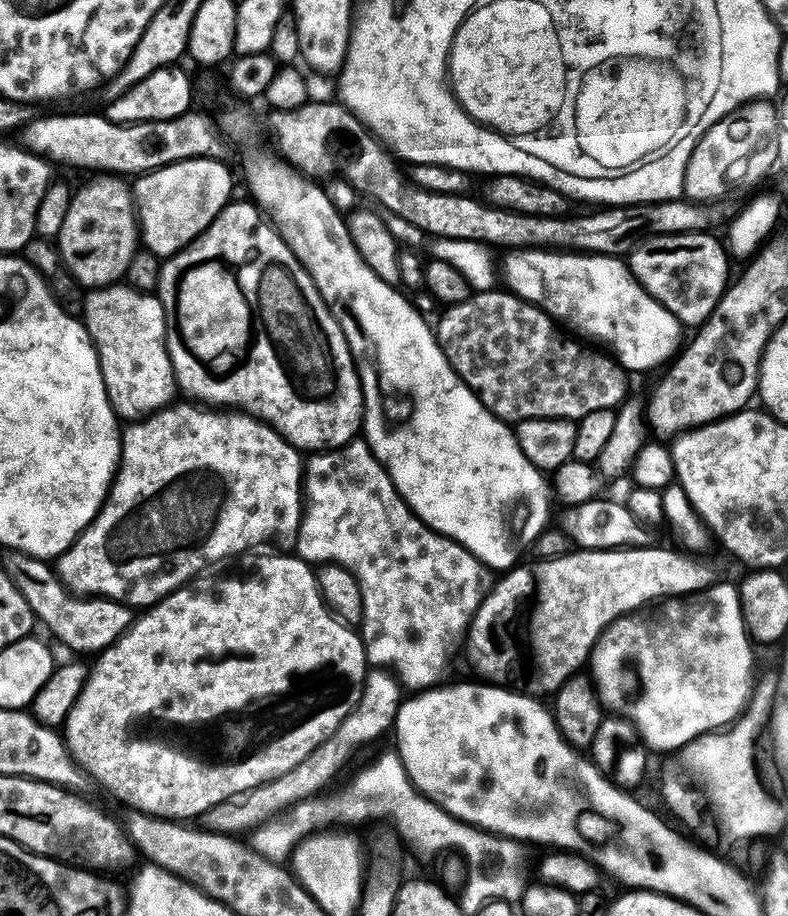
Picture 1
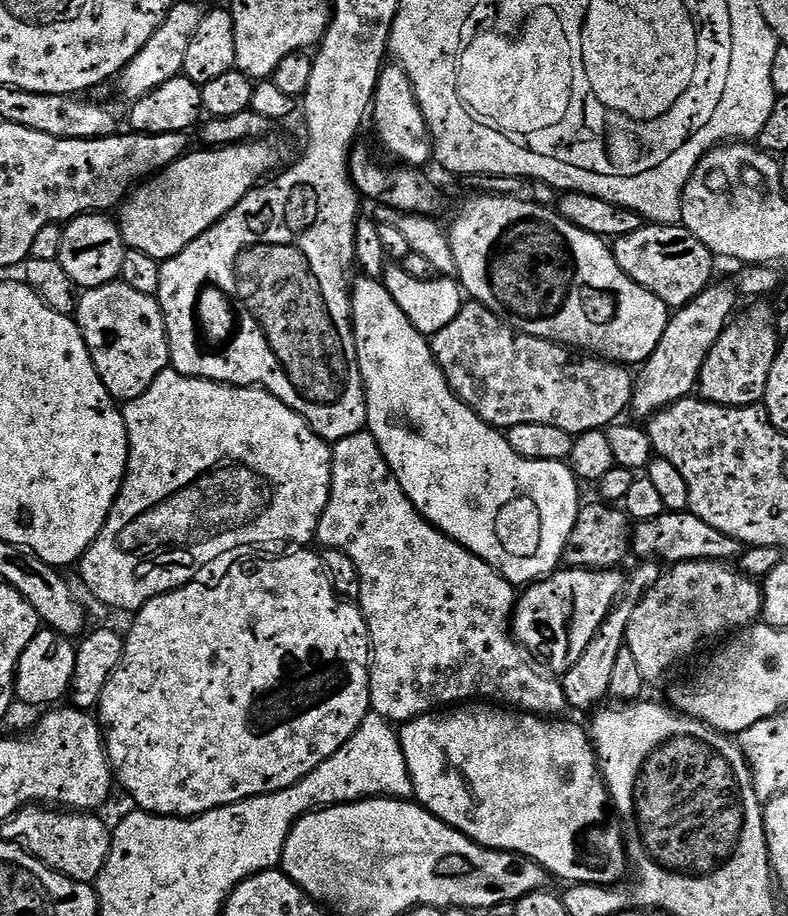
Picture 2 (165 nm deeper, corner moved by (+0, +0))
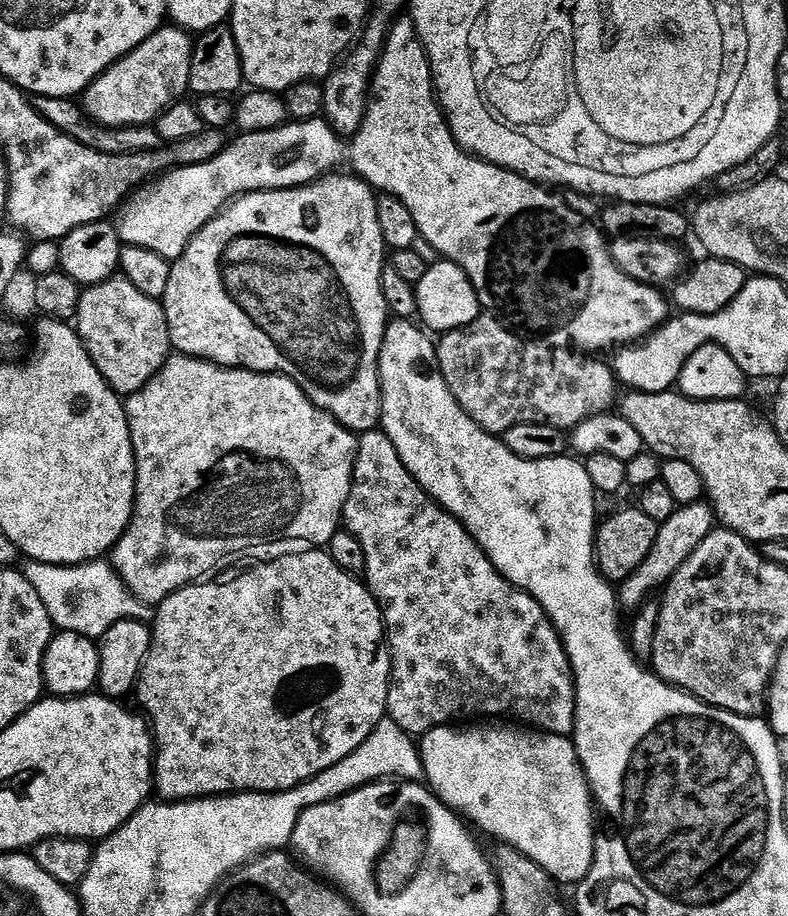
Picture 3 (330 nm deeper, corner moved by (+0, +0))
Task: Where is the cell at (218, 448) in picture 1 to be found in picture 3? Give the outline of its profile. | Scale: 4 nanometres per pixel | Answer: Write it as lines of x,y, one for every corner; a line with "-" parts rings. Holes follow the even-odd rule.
176,354
167,360
162,366
162,370
158,370
158,374
154,378
150,378
150,382
146,382
146,386
142,386
142,390
138,390
133,396
127,397
126,411
128,413
130,434
132,435
132,449
136,455
136,511
132,523
128,525
127,532
124,533
122,539
118,541
115,548
112,549
110,560
116,571
123,577
124,584
135,593
138,599
145,600
148,604
153,606
158,606
170,594
177,592
179,588
185,588
186,585
193,582
203,581
205,577
209,575
210,571
218,566
219,559
223,558
223,554
234,552
234,550
237,549
243,549
250,544
256,544
256,540
276,540
276,536
303,536
307,537
307,540
323,541
328,546
336,532
341,531
344,507
350,498
352,479
356,473
356,454
360,450
360,441
357,433
351,432
348,428
341,426
330,413
320,411
320,409
313,404
311,398
288,376
269,374
266,372
249,372
243,368
221,368
220,365
213,364
210,360
199,360
196,356

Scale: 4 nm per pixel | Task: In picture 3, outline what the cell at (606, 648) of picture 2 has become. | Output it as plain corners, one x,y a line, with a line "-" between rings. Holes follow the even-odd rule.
705,501
694,504
686,504
677,507
675,514
667,519
666,523
659,525
655,546
648,554
646,560
629,575
627,579
621,581
618,588
618,600
625,607
639,607
647,599
654,588
667,585
680,566
686,562
690,556
701,545
701,542
709,536
715,529
716,515
713,507

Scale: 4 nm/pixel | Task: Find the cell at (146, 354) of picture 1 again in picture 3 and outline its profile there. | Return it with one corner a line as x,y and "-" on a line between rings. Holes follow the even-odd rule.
123,278
103,280
100,284
85,287
80,293
80,305
74,321
74,327
84,341
84,349
88,351
93,362
98,366
102,378
121,397
133,396
150,378
162,370
162,366
170,359
170,341
168,323
164,317
165,305
158,300
146,298
142,290
138,290
130,281

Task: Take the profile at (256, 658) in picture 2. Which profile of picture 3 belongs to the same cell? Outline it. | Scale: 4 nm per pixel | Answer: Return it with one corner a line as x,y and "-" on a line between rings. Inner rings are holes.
323,550
311,555
300,555
298,558
289,557
286,560
282,560
279,564
274,564
272,567
256,569
256,572
240,575
236,579
228,580
221,585
215,585
209,578
203,582
188,584
185,588
179,588
177,592
170,594
155,609
152,651
148,654
148,660
144,663
144,671
138,681
138,693
140,692
140,700
144,703
145,708
143,708
143,711
151,718
155,732
154,736
158,743
158,753
154,758
155,787
158,789
158,792
164,795
161,797
168,802
183,802
185,800
211,798
225,794
239,794
241,792
288,792
291,788
297,788
298,785
305,784
308,780
313,780
318,774
330,770
330,766
334,766
334,762
342,762
342,758
354,754
354,750
358,750
358,746
362,746
362,742
366,742
366,738
370,738
370,734
376,729
378,722
385,719
388,710
388,690
391,686
392,650
386,639
384,609
380,601
372,595
372,589
368,587
367,583
343,569
327,551

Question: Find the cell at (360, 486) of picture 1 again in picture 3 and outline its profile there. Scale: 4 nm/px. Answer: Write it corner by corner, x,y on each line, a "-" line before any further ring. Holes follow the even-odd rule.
382,430
365,432
359,437
360,450
356,454
356,473
352,479
350,498
344,507
343,527
362,544
366,562
364,572
366,583
372,589
372,595
380,601
384,609
386,639
392,650
392,686
388,690
387,715
402,730
406,730
413,738
422,738
430,730
443,728
453,722
472,722
477,718
504,718
512,712
513,721
524,726
531,726
541,732
549,732
555,736
571,737
576,730
576,682
572,675
572,663
560,641
556,627
548,619
538,601
520,588
514,587
504,575
496,571
492,559
484,553
468,529
457,516
451,516
441,504
437,504
428,491
410,474
410,470
402,462
394,442

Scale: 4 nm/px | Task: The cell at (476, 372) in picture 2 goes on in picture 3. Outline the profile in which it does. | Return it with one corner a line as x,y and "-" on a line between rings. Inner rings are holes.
491,314
443,333
436,344
436,357
442,378
446,378
446,386
450,386
450,394
454,394
458,406
462,406
478,426
493,434
503,434
519,424
545,424
571,430
592,416
605,415
618,396
615,371
609,365
607,368
600,358
518,336

